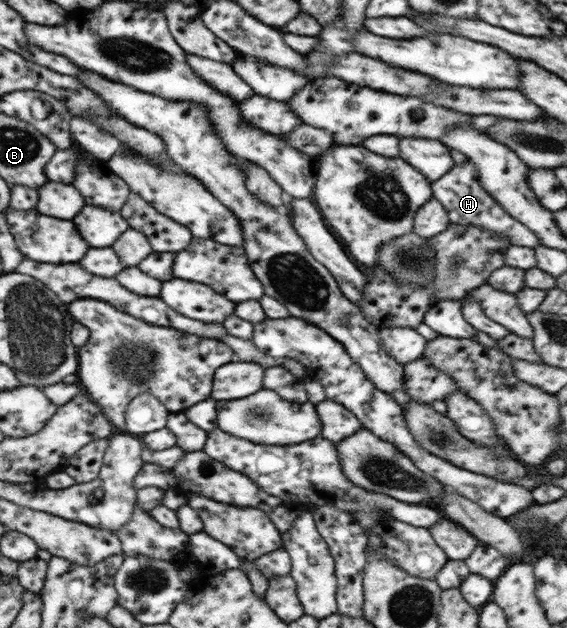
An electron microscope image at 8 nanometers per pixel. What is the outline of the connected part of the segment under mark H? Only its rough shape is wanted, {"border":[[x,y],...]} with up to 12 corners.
{"border":[[467,160],[431,183],[450,224],[535,248],[538,236],[481,187]]}

